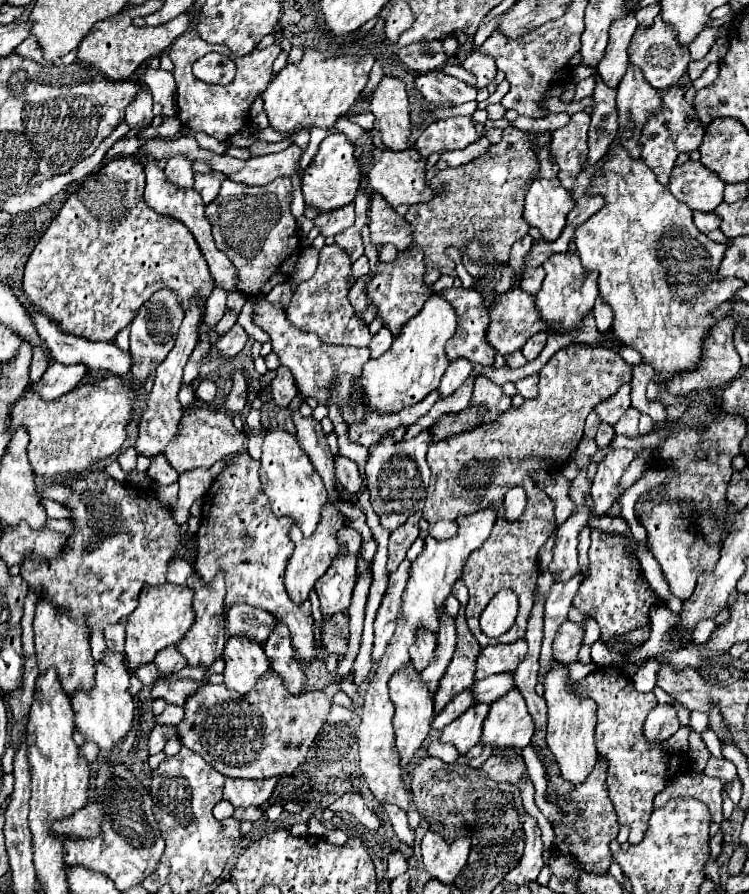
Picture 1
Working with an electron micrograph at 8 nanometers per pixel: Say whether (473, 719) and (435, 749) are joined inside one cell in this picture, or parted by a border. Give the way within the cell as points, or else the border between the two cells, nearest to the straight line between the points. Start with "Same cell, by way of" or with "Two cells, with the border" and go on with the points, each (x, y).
Two cells, with the border (439, 740), (439, 742), (451, 743), (452, 745), (454, 745), (454, 747), (458, 750), (458, 753), (460, 755)

